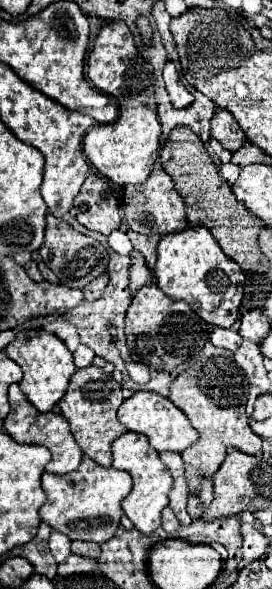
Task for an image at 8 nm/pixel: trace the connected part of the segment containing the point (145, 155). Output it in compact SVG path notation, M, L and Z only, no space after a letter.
M112 20L108 22L100 34L96 36L94 48L88 54L88 68L86 68L86 76L88 80L102 90L108 96L114 96L118 100L118 120L114 124L96 124L92 126L86 136L84 136L84 154L90 160L90 164L94 164L94 168L110 178L114 184L142 184L148 174L152 172L152 166L158 160L158 148L160 148L160 120L158 120L158 106L156 106L156 98L154 98L154 66L144 60L138 54L136 42L132 32L128 30L128 26L124 24L124 20Z

